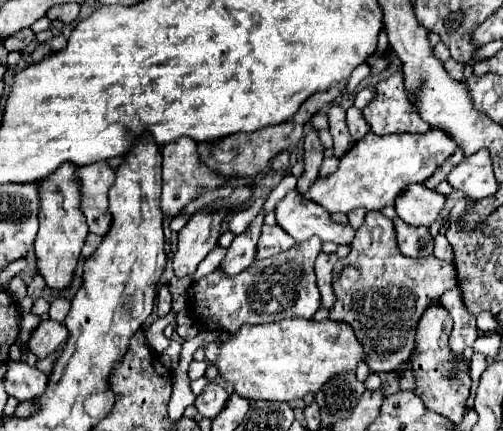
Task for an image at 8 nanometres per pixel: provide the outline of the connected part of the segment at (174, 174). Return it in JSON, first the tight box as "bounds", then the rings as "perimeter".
{"bounds":[161,138,229,218],"perimeter":[[[179,138],[177,142],[171,142],[163,148],[163,196],[161,196],[161,210],[165,218],[175,218],[183,208],[199,198],[203,192],[211,192],[223,184],[227,184],[229,178],[219,176],[217,172],[209,170],[201,160],[197,152],[197,144],[191,138]]]}

